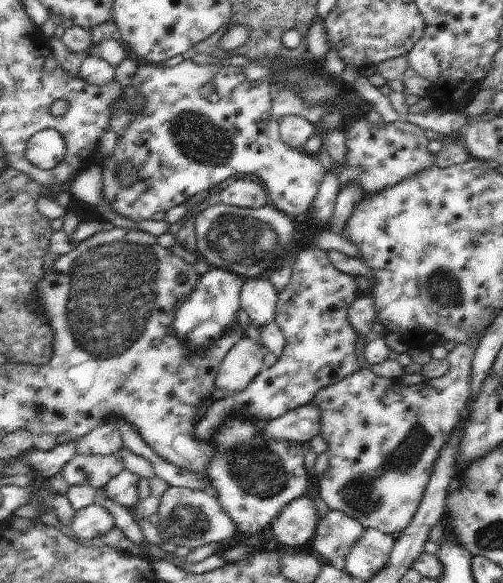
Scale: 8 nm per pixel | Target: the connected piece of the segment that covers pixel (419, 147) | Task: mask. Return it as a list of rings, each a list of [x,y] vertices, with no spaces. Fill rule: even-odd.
[[[354,119],[350,129],[346,131],[346,159],[342,165],[334,165],[334,173],[338,175],[340,189],[348,183],[360,183],[364,193],[362,195],[376,195],[386,187],[408,179],[410,175],[418,175],[420,171],[434,165],[434,155],[428,153],[426,145],[428,139],[424,137],[424,129],[408,123],[408,121],[394,121],[394,123],[378,123],[372,125],[368,119]]]

